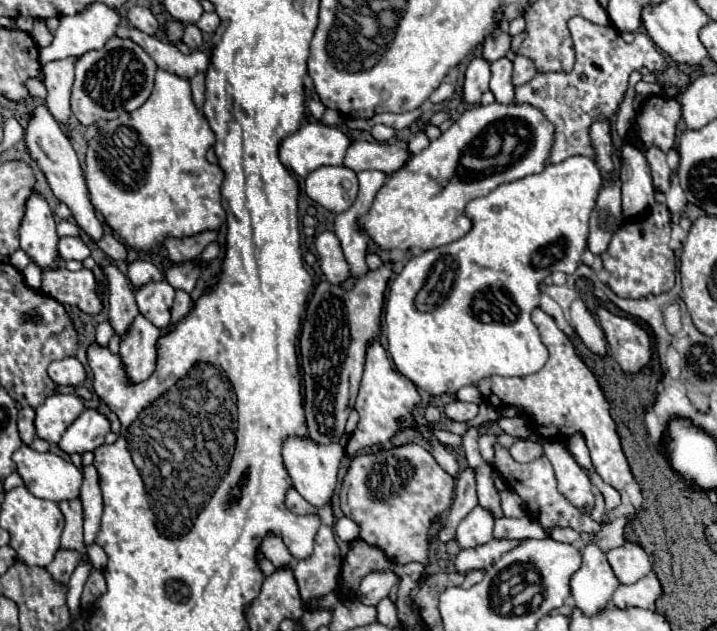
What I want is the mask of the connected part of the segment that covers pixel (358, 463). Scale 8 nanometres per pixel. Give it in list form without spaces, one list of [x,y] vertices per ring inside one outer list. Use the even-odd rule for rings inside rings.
[[[404,445],[404,447],[388,449],[382,453],[354,457],[344,477],[340,499],[342,499],[344,515],[360,527],[360,539],[372,547],[382,549],[388,561],[398,565],[406,565],[414,561],[428,565],[430,527],[444,511],[450,509],[452,493],[454,493],[454,477],[450,477],[424,447]]]

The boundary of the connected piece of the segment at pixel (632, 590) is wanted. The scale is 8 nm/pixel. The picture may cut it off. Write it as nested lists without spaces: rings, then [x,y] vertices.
[[[650,571],[646,577],[638,579],[632,585],[618,585],[618,589],[612,595],[612,603],[616,607],[642,607],[642,609],[654,609],[654,601],[660,597],[662,587],[654,571]]]

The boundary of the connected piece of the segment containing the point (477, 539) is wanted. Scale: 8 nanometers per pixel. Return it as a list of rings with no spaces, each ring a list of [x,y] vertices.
[[[474,507],[456,527],[456,541],[462,549],[484,545],[492,539],[494,517],[484,507]]]

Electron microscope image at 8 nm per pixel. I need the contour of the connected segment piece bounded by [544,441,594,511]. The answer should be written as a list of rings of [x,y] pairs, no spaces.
[[[544,443],[544,455],[550,459],[558,489],[562,495],[566,495],[576,507],[582,507],[582,511],[592,511],[594,507],[594,495],[592,495],[592,483],[586,477],[586,473],[576,465],[572,455],[564,449],[562,443]]]

